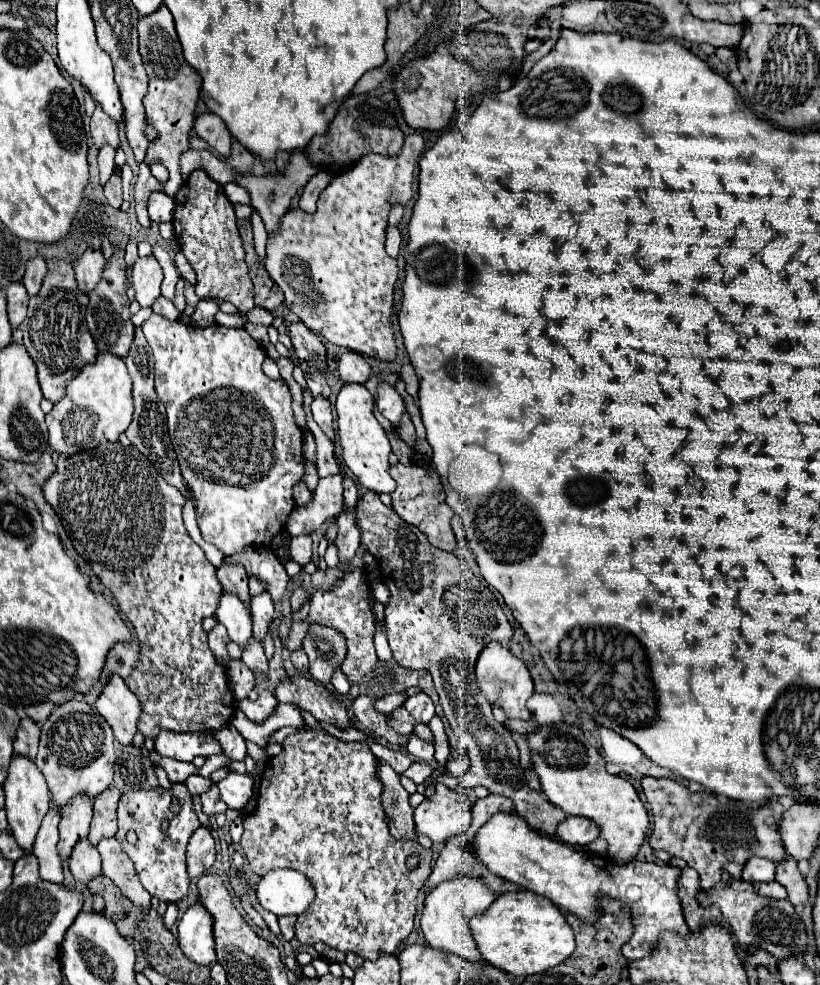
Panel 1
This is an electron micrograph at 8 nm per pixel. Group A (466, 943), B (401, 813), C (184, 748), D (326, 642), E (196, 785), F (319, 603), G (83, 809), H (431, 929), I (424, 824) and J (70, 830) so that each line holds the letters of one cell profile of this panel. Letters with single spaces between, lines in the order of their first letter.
A H
B
C
D
E
F
G J
I

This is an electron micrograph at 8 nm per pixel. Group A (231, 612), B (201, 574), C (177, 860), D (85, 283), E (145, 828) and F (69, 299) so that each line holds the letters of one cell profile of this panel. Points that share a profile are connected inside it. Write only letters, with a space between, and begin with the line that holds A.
A
B
C E
D
F

